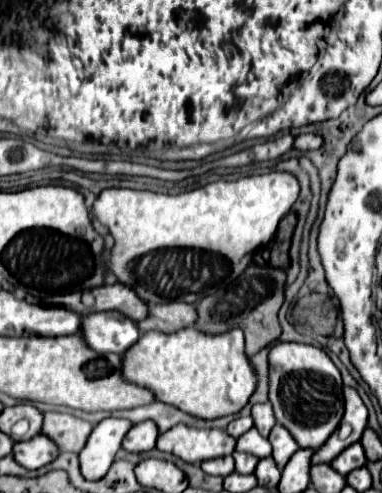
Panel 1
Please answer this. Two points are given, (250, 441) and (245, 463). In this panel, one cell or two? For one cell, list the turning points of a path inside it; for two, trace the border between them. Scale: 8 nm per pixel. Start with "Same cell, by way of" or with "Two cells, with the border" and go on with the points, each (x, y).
Two cells, with the border (236, 449), (239, 452), (248, 452), (249, 454), (253, 454), (253, 456), (257, 456), (257, 458), (260, 459)

